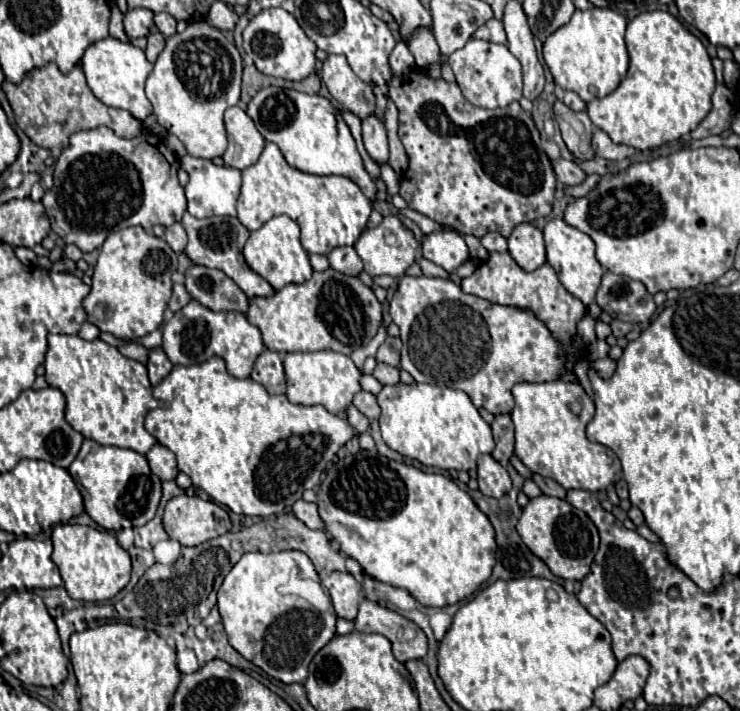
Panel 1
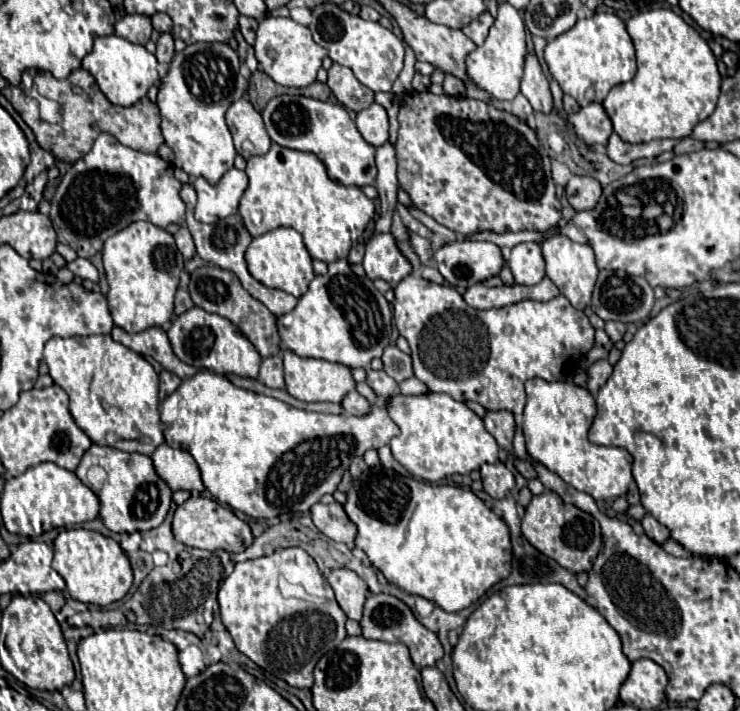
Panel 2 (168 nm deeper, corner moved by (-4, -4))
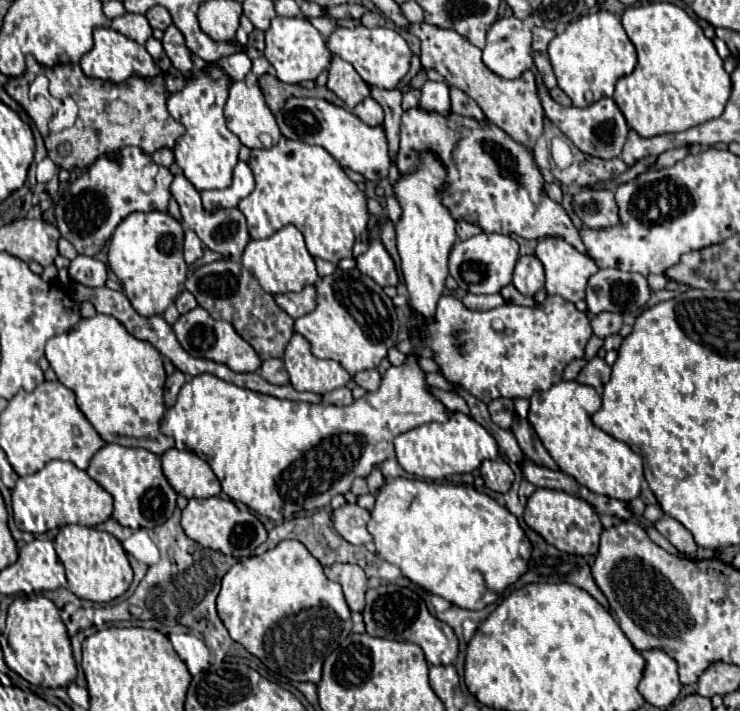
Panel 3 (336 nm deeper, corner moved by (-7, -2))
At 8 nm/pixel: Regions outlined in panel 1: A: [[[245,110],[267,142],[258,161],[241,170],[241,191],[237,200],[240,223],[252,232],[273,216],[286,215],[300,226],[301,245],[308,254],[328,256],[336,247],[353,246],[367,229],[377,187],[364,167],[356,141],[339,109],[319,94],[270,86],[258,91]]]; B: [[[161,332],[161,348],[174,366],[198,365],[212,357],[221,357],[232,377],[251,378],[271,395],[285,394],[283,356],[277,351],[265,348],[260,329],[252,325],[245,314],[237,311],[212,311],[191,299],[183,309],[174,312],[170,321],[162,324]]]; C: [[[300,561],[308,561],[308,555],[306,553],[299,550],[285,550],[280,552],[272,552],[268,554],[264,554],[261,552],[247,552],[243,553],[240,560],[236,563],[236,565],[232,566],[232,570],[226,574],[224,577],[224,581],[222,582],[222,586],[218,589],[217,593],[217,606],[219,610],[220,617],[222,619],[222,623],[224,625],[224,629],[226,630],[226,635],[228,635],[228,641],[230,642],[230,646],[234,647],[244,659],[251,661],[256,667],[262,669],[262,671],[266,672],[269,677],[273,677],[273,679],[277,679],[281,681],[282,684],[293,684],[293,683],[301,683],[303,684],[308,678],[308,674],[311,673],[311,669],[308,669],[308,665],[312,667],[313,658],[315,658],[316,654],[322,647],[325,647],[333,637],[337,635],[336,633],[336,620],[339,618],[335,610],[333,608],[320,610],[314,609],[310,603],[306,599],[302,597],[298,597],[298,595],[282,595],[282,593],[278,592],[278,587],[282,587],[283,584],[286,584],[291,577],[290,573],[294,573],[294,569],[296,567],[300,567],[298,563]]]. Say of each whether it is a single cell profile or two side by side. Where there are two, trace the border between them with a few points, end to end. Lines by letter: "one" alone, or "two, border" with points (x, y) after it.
A: two, border (267, 142), (272, 142), (285, 159), (300, 170), (318, 175), (346, 176), (371, 202)
B: two, border (264, 347), (253, 362), (249, 374), (250, 377)
C: one

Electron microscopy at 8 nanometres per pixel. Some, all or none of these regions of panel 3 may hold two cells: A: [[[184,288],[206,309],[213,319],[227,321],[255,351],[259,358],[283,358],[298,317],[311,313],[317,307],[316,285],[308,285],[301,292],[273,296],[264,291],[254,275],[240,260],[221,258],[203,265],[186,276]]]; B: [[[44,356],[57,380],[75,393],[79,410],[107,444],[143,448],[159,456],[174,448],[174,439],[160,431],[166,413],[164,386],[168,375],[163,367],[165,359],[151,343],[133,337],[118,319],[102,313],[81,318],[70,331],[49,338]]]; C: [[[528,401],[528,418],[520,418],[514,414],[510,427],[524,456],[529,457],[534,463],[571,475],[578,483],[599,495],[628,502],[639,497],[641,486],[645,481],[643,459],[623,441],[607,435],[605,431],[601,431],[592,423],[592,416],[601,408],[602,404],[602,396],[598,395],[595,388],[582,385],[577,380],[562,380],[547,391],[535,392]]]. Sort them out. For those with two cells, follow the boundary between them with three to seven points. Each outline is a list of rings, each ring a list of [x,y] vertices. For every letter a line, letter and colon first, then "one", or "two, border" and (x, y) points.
A: two, border (274, 296), (274, 300), (294, 320)
B: one
C: two, border (528, 418), (528, 422), (533, 427), (538, 439), (558, 469)

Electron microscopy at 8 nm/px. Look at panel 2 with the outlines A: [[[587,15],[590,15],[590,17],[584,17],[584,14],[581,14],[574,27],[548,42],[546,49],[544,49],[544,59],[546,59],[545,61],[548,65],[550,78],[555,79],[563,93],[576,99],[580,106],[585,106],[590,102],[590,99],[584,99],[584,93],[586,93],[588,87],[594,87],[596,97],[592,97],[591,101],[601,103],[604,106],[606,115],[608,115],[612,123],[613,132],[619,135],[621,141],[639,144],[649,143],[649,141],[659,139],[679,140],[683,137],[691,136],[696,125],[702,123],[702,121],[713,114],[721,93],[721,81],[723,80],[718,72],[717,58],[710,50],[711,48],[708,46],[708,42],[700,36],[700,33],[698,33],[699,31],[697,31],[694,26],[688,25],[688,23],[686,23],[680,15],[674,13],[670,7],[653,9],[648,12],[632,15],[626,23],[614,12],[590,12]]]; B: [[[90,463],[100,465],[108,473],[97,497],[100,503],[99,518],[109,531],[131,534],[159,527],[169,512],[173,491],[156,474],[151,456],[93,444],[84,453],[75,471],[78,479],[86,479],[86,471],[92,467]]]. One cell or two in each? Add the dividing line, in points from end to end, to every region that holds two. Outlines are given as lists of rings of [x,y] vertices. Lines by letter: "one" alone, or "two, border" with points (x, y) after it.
A: two, border (625, 23), (634, 48), (636, 70), (631, 79), (616, 84), (602, 103)
B: one

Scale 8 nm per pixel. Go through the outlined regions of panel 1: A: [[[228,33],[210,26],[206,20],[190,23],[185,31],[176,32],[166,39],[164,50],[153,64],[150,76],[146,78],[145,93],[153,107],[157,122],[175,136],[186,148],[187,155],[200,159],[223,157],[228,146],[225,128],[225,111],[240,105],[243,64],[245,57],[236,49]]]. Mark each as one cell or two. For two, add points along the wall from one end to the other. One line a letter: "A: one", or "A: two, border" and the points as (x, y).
A: one

